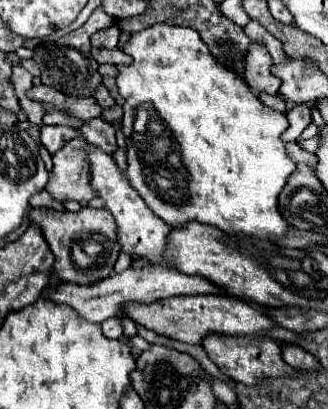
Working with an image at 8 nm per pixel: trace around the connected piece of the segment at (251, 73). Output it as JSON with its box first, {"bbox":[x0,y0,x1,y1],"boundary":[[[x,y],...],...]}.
{"bbox":[245,44,281,96],"boundary":[[[253,44],[249,48],[249,56],[247,56],[245,80],[253,90],[275,96],[275,94],[279,94],[281,80],[277,80],[277,76],[273,76],[271,66],[273,66],[273,60],[271,60],[269,52],[265,50],[265,46]]]}

